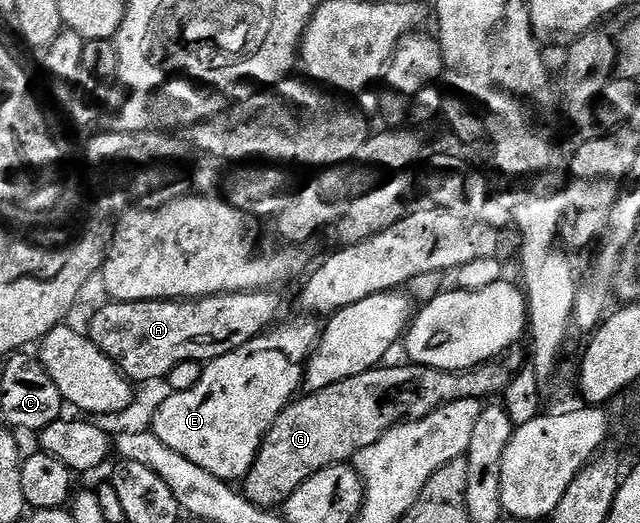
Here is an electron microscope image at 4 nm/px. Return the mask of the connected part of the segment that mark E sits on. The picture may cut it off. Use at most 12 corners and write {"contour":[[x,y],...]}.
{"contour":[[321,325],[203,365],[150,430],[227,482],[297,399]]}

